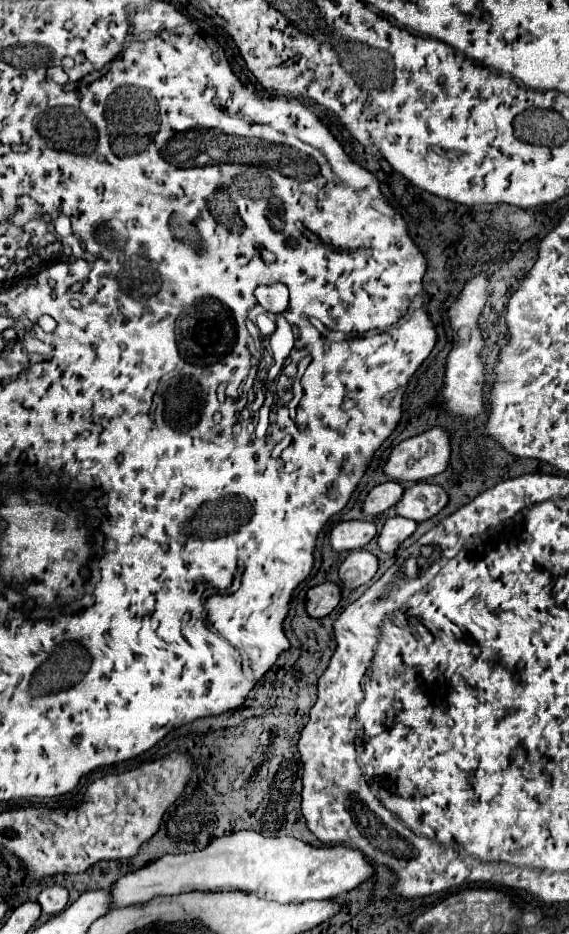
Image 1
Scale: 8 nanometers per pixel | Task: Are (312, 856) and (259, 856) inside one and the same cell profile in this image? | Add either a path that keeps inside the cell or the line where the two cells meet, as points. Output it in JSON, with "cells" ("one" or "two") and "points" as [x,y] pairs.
{"cells":"one","points":[[284,864]]}

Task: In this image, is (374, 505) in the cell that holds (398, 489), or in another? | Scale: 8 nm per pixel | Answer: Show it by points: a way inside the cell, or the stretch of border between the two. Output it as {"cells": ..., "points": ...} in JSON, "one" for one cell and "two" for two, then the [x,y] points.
{"cells":"one","points":[[386,495]]}

